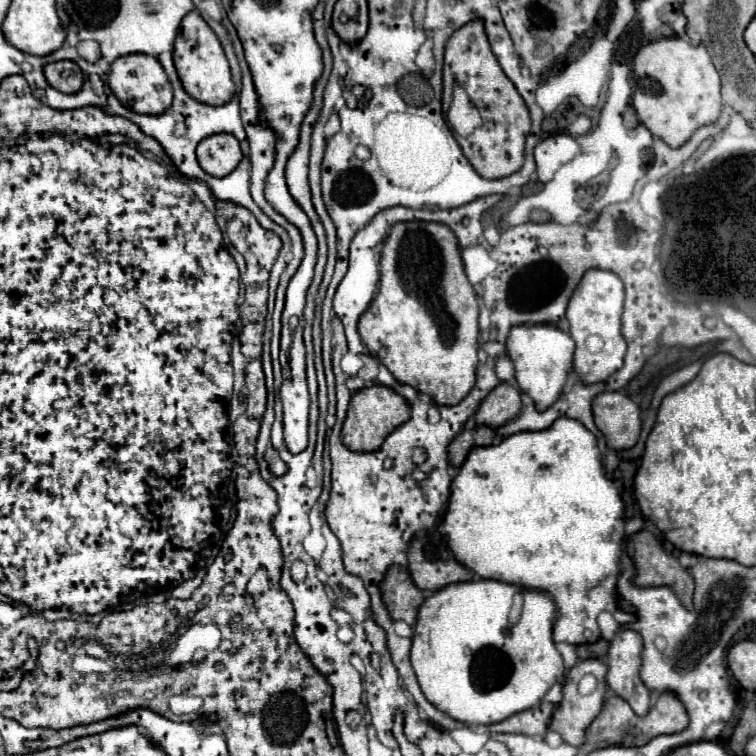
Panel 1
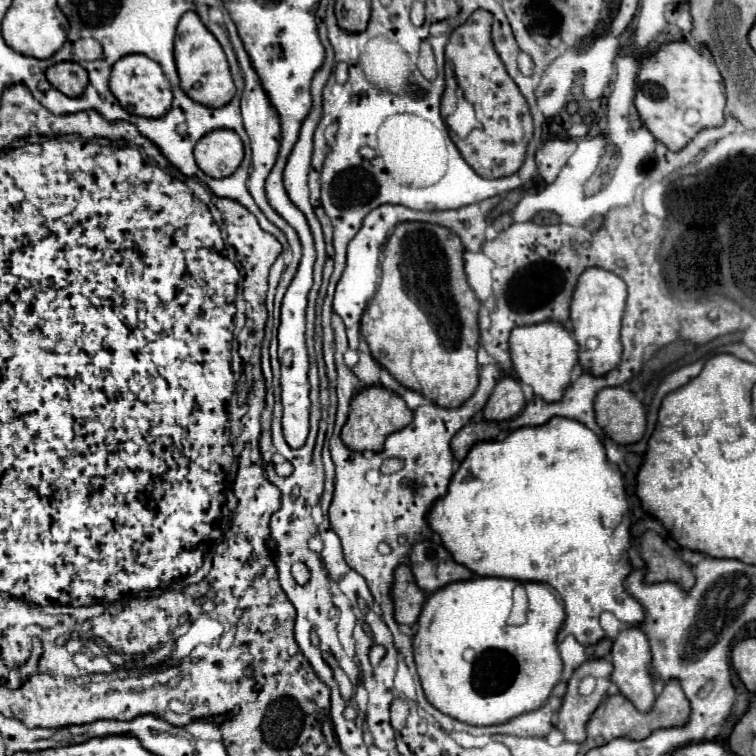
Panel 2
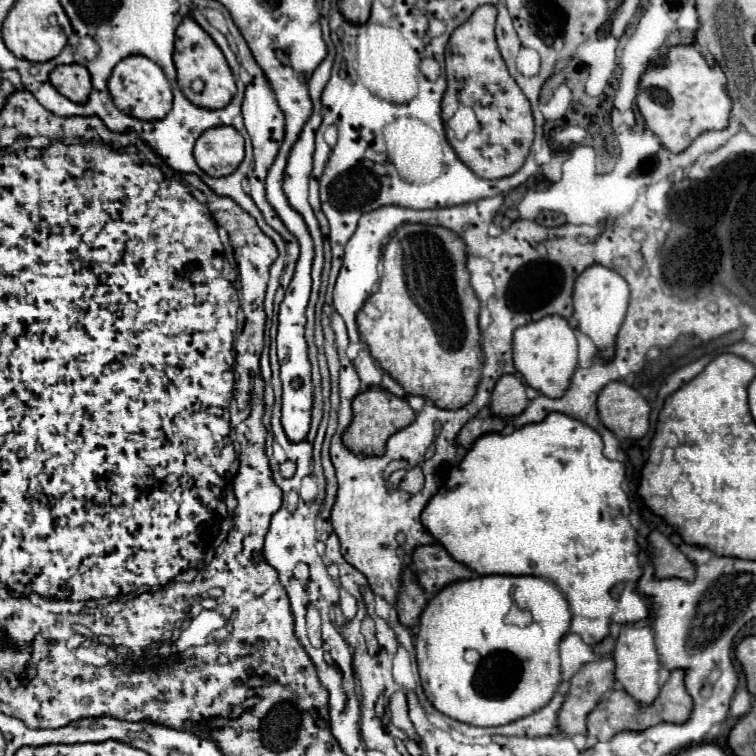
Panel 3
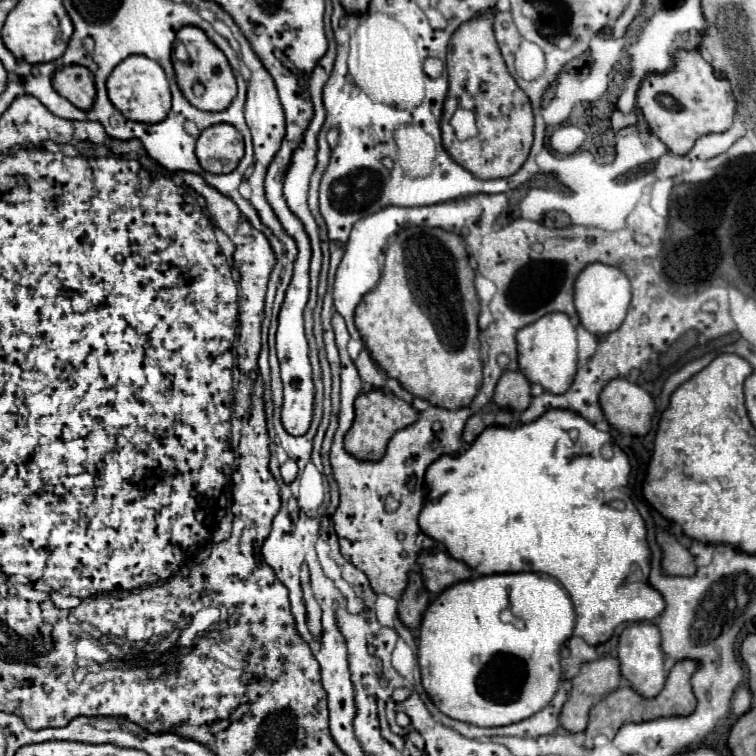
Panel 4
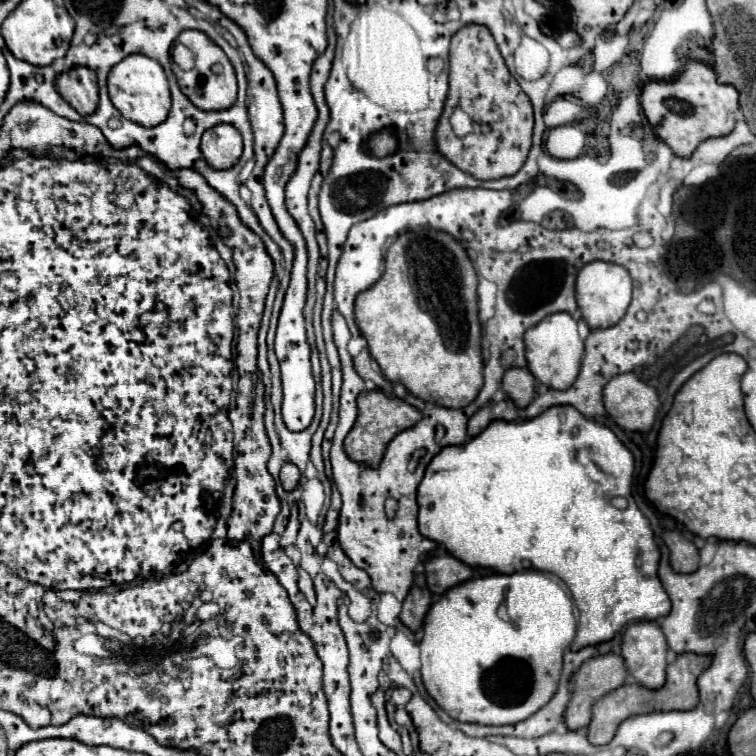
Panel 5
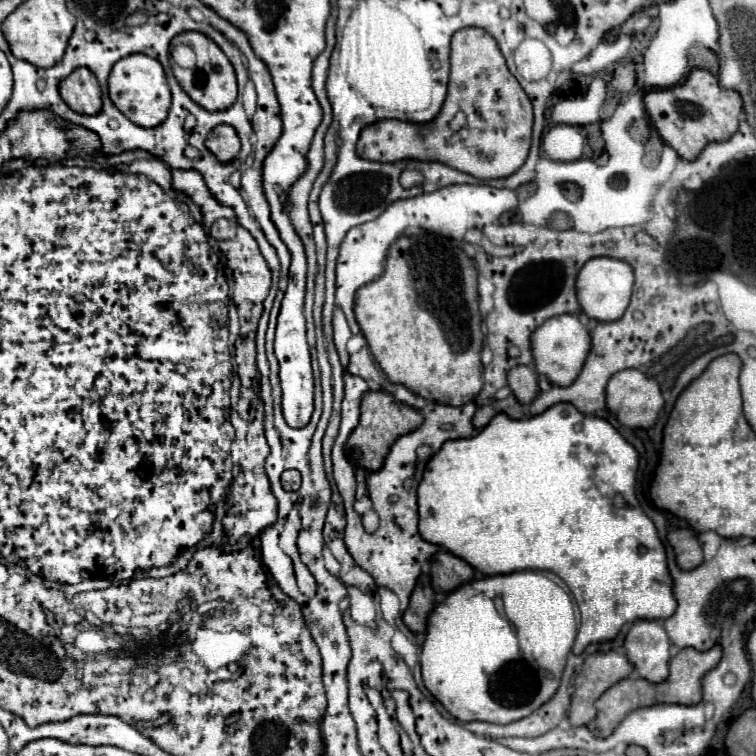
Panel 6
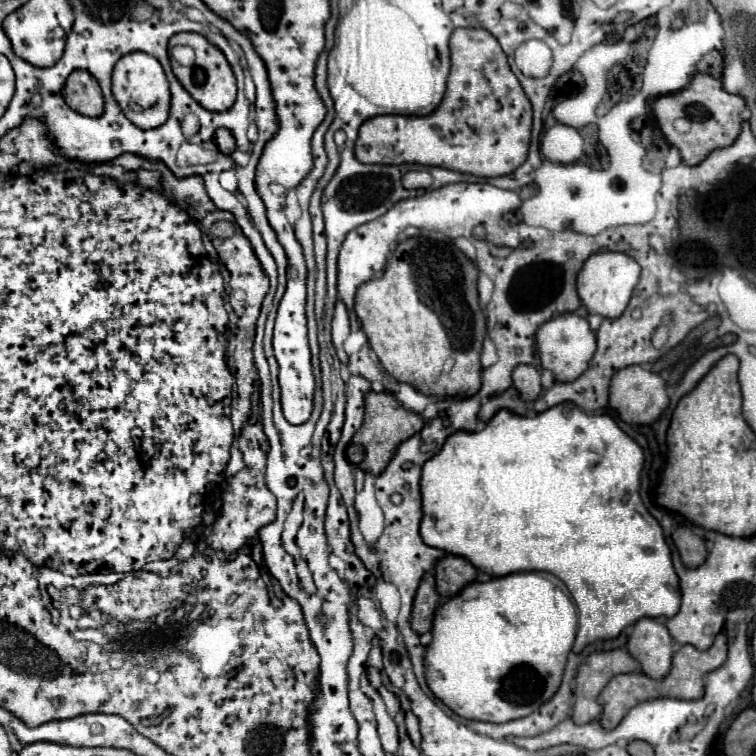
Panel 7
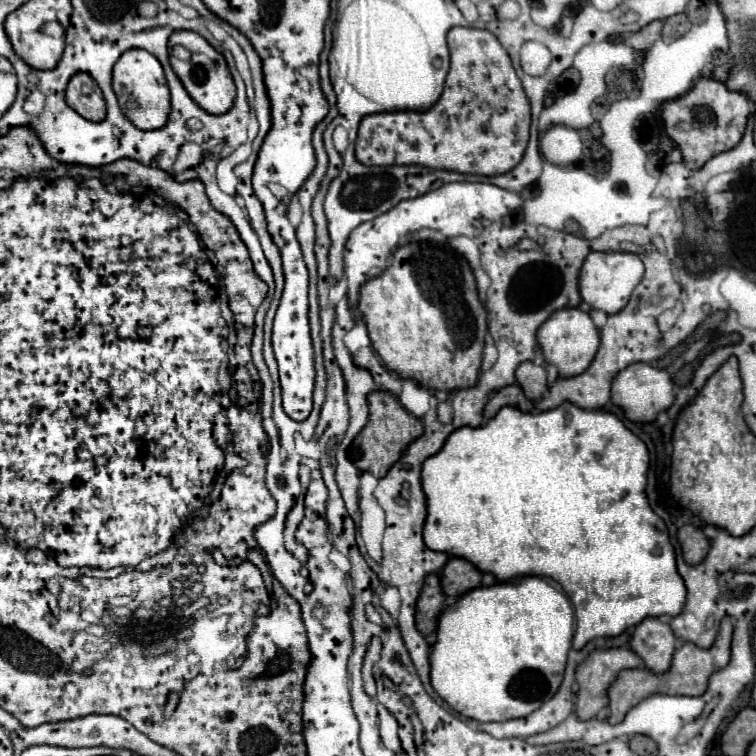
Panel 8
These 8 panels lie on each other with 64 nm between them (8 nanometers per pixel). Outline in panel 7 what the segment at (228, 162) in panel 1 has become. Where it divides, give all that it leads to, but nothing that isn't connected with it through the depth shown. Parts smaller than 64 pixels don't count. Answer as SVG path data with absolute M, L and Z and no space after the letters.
M220 128L220 130L216 132L216 144L218 144L218 148L220 148L224 154L232 154L232 152L236 150L236 144L234 144L234 140L232 140L232 134L230 134L226 128Z

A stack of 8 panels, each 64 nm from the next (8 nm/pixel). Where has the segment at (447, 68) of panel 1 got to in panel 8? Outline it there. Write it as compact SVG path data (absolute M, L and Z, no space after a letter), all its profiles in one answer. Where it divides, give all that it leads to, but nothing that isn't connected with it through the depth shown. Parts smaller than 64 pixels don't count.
M450 28L446 40L452 64L440 100L424 112L364 116L356 138L356 158L362 164L418 164L434 170L496 176L522 160L530 130L530 102L508 52L492 32L480 28Z

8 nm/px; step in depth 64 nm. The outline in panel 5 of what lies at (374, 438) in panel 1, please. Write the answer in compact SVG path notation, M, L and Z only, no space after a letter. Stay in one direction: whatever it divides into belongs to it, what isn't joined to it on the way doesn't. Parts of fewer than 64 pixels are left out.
M380 390L362 392L360 398L358 398L358 420L356 420L354 428L348 432L348 436L344 440L344 450L354 462L376 468L380 464L382 456L384 456L384 446L388 446L388 442L398 432L412 428L420 420L422 420L420 410L416 410L414 406L406 404L404 400L400 400L400 398L392 396L392 394L384 394Z

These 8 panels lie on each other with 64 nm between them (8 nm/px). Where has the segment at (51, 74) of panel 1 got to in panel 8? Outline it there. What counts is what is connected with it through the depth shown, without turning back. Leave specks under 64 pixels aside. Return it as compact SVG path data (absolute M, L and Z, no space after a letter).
M74 74L66 88L66 102L82 118L90 122L102 122L106 118L106 102L102 90L90 74Z

